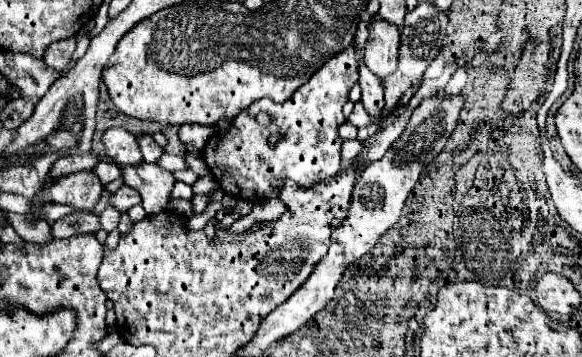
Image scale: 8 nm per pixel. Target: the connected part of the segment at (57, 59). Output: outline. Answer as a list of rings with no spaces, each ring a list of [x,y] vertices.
[[[68,37],[64,41],[48,45],[48,49],[44,51],[44,61],[48,67],[52,67],[56,71],[64,71],[68,67],[68,63],[72,61],[74,49],[76,49],[76,37]]]

